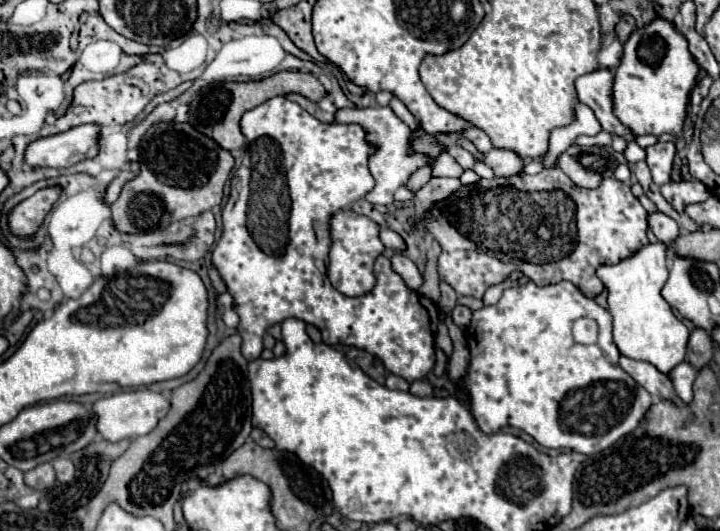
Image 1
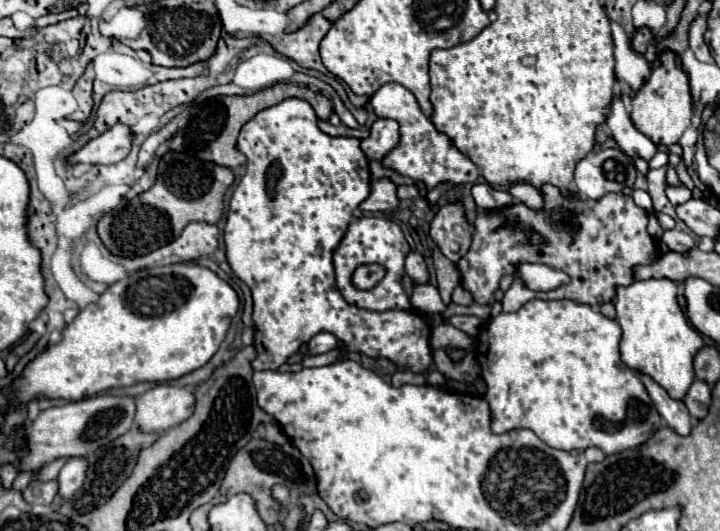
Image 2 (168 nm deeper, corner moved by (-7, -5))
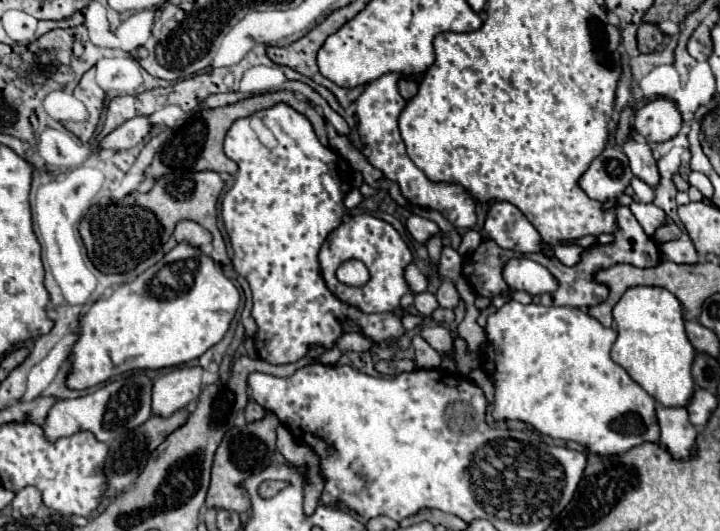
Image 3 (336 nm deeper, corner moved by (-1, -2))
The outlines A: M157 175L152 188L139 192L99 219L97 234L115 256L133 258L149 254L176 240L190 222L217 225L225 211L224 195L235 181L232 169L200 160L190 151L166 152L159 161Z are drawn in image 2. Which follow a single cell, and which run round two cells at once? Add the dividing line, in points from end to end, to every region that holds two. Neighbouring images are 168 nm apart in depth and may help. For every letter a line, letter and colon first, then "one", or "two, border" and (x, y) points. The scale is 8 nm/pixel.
A: one

